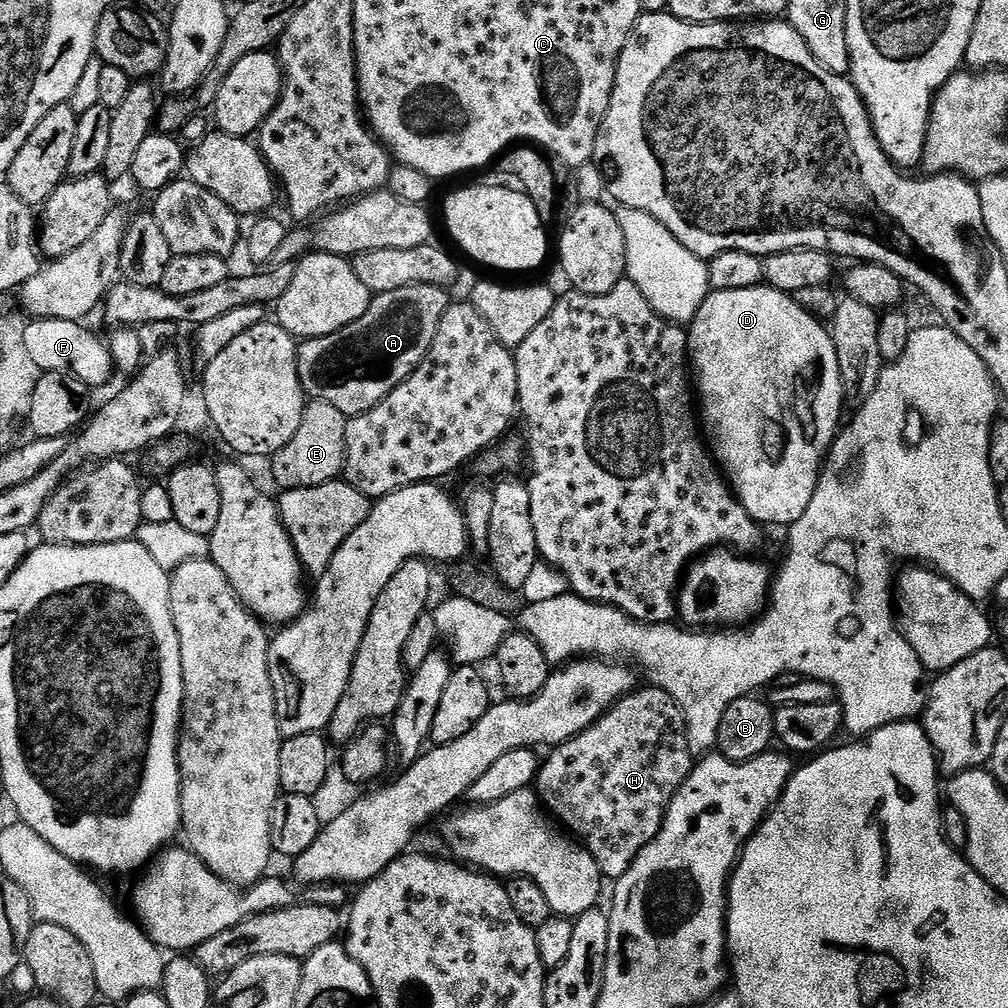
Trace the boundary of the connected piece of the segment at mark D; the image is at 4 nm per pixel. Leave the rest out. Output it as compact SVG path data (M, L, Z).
M757 286L746 290L709 291L708 297L702 302L698 314L692 319L688 332L688 347L690 349L690 364L694 369L694 384L700 387L698 404L704 407L702 412L702 432L710 445L711 455L722 469L735 497L741 506L752 515L753 520L761 526L767 524L785 524L791 526L806 514L806 506L810 506L810 498L814 498L816 484L820 480L822 465L832 447L832 441L838 435L840 411L846 408L842 378L838 370L838 354L834 350L832 333L824 328L799 304L795 295L780 292L777 288Z

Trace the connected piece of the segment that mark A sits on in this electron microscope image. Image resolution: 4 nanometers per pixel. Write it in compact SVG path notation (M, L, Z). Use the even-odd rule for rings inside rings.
M421 284L402 286L402 290L381 292L373 295L370 310L366 310L366 314L362 314L358 322L350 322L350 326L334 334L303 341L296 349L296 365L305 397L330 402L330 406L342 410L342 414L349 418L366 414L366 410L370 410L372 405L386 395L386 390L401 384L424 361L434 342L434 334L438 334L438 326L448 309L448 294L448 288Z

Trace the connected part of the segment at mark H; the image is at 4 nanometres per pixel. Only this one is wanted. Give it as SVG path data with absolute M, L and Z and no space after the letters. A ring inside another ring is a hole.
M640 686L629 692L585 732L579 732L564 744L555 745L549 751L552 753L548 761L545 759L541 763L534 781L543 807L553 817L556 815L565 824L563 827L582 842L594 862L598 862L601 877L608 879L609 876L612 882L620 880L622 874L630 870L636 855L660 833L664 815L668 813L668 803L694 767L694 757L686 742L686 722L682 718L682 710L668 692L655 686L647 687Z

